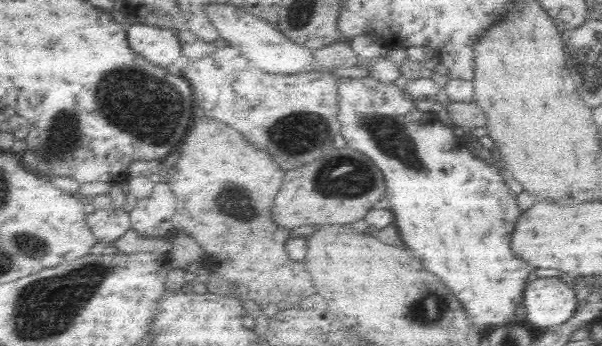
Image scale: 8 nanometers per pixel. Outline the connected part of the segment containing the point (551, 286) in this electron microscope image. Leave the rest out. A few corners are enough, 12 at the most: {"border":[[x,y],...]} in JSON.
{"border":[[558,277],[524,289],[524,321],[553,329],[576,311],[576,293]]}

